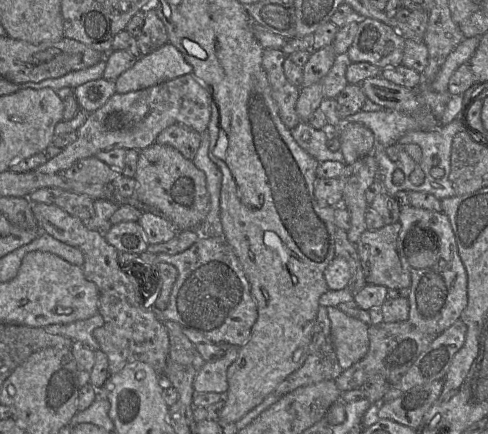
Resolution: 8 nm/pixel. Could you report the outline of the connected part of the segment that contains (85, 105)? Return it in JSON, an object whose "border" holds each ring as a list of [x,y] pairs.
{"border":[[[104,78],[86,82],[73,89],[80,110],[91,113],[102,107],[116,93],[115,81]]]}

